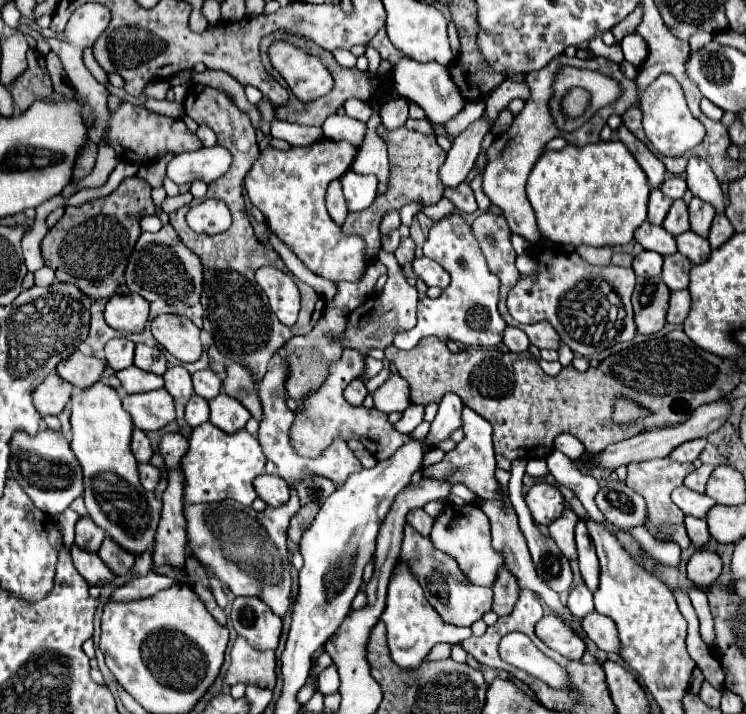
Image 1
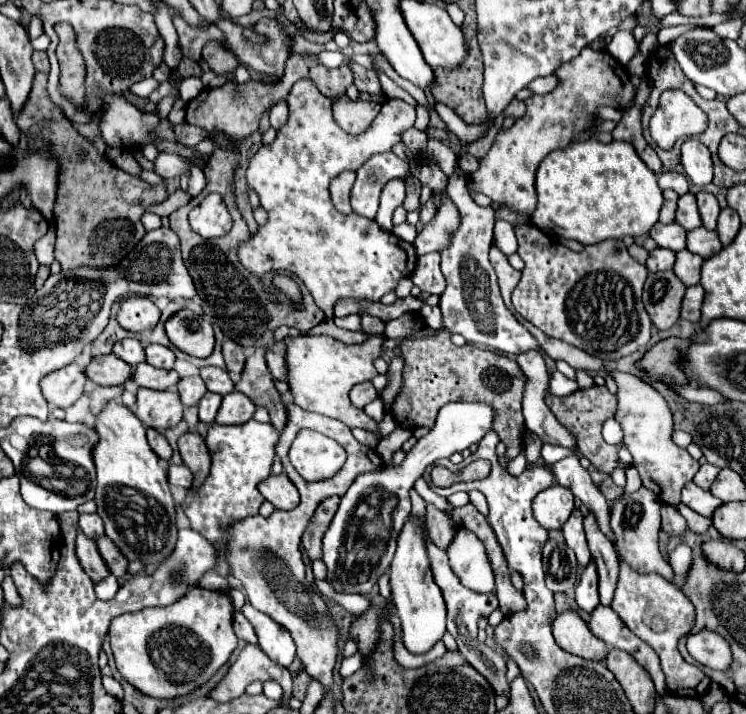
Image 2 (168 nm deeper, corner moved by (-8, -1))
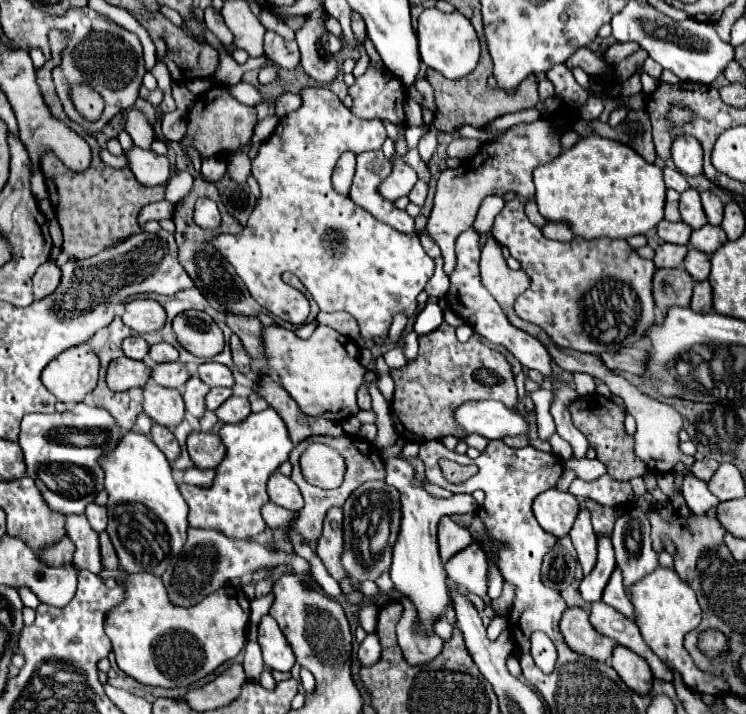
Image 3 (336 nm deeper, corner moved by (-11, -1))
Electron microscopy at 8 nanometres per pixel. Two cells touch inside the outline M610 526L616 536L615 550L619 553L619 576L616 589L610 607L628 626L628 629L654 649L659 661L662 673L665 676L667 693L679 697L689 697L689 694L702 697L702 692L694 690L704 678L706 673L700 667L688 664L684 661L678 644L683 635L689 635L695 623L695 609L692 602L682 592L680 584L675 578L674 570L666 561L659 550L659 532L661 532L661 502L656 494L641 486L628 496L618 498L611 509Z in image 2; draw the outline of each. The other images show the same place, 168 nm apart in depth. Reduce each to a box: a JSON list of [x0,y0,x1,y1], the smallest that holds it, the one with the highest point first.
[[610,486,678,583],[610,557,706,697]]

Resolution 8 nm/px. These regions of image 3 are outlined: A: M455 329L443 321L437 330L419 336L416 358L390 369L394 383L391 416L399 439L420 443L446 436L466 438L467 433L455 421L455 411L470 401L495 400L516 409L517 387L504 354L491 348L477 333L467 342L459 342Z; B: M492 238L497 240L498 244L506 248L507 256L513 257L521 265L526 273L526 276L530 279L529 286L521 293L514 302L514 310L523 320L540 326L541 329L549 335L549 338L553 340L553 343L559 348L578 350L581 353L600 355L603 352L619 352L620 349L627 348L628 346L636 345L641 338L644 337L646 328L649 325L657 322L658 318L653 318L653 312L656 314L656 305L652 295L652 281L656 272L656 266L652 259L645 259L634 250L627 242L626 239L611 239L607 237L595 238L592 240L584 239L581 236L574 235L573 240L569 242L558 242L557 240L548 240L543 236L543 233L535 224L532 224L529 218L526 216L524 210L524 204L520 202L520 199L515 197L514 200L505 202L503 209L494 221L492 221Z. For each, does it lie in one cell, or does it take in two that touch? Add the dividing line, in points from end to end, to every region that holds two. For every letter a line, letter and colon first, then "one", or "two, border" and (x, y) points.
A: one
B: one

